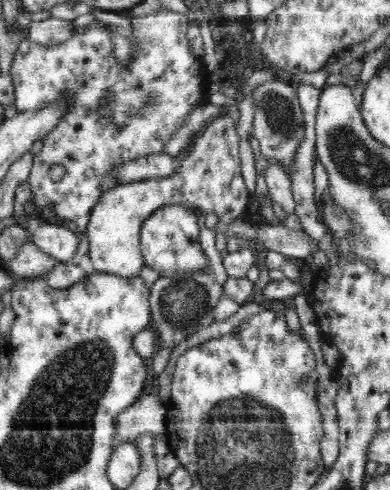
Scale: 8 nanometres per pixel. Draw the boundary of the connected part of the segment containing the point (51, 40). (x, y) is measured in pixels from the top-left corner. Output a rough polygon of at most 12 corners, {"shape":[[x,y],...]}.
{"shape":[[31,22],[30,44],[53,48],[74,36],[74,22]]}

